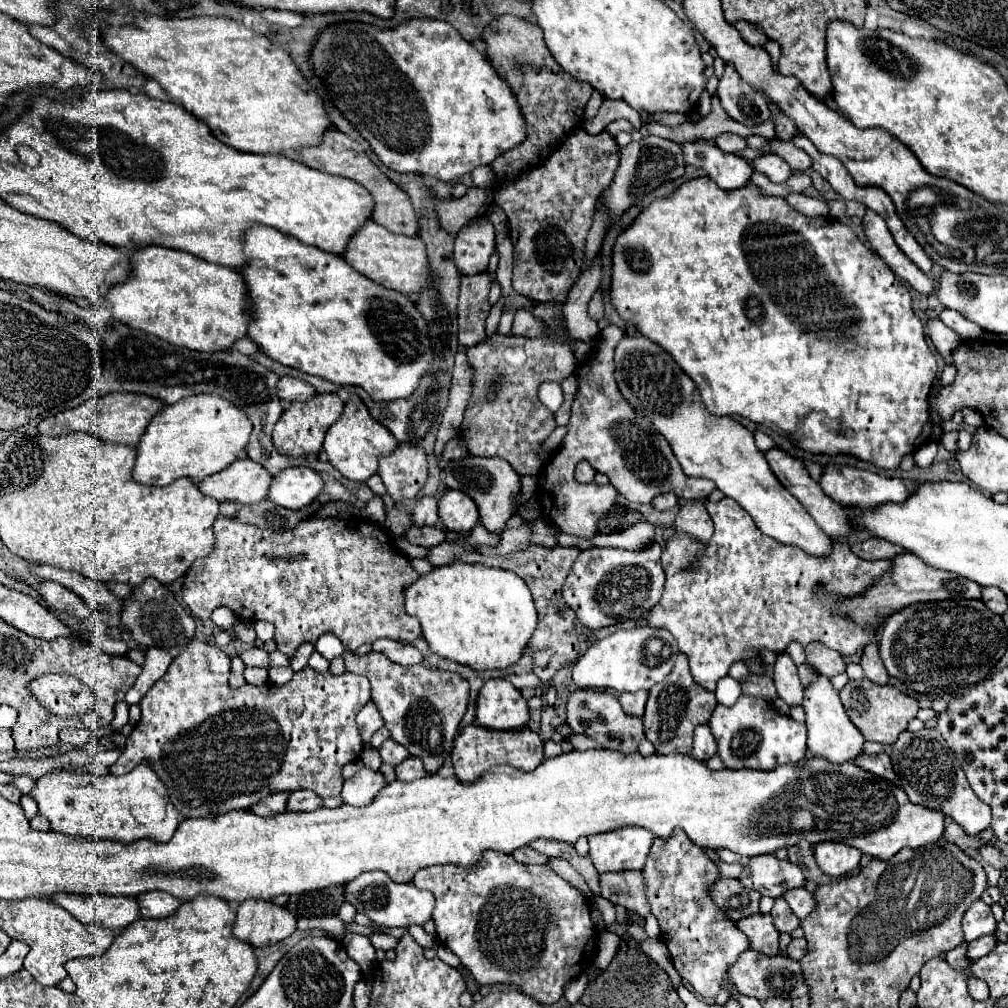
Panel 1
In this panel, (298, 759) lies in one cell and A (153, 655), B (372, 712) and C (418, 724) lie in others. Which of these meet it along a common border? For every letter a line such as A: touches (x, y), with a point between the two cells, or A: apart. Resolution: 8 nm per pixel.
A: touches (156, 681)
B: touches (356, 722)
C: touches (364, 677)

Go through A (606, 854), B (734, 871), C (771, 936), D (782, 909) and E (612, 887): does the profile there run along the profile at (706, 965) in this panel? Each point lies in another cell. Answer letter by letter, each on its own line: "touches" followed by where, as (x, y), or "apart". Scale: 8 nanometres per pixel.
A: touches (648, 853)
B: touches (717, 869)
C: touches (744, 934)
D: apart
E: touches (644, 892)

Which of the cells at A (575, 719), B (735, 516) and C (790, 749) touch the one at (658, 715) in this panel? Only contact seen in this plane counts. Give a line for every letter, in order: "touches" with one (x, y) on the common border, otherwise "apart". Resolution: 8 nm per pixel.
A: touches (644, 727)
B: touches (692, 674)
C: touches (712, 712)

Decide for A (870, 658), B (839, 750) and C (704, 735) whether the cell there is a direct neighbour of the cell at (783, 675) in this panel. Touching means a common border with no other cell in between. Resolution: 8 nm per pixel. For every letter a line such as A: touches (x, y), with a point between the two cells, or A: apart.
A: apart
B: touches (803, 695)
C: apart

